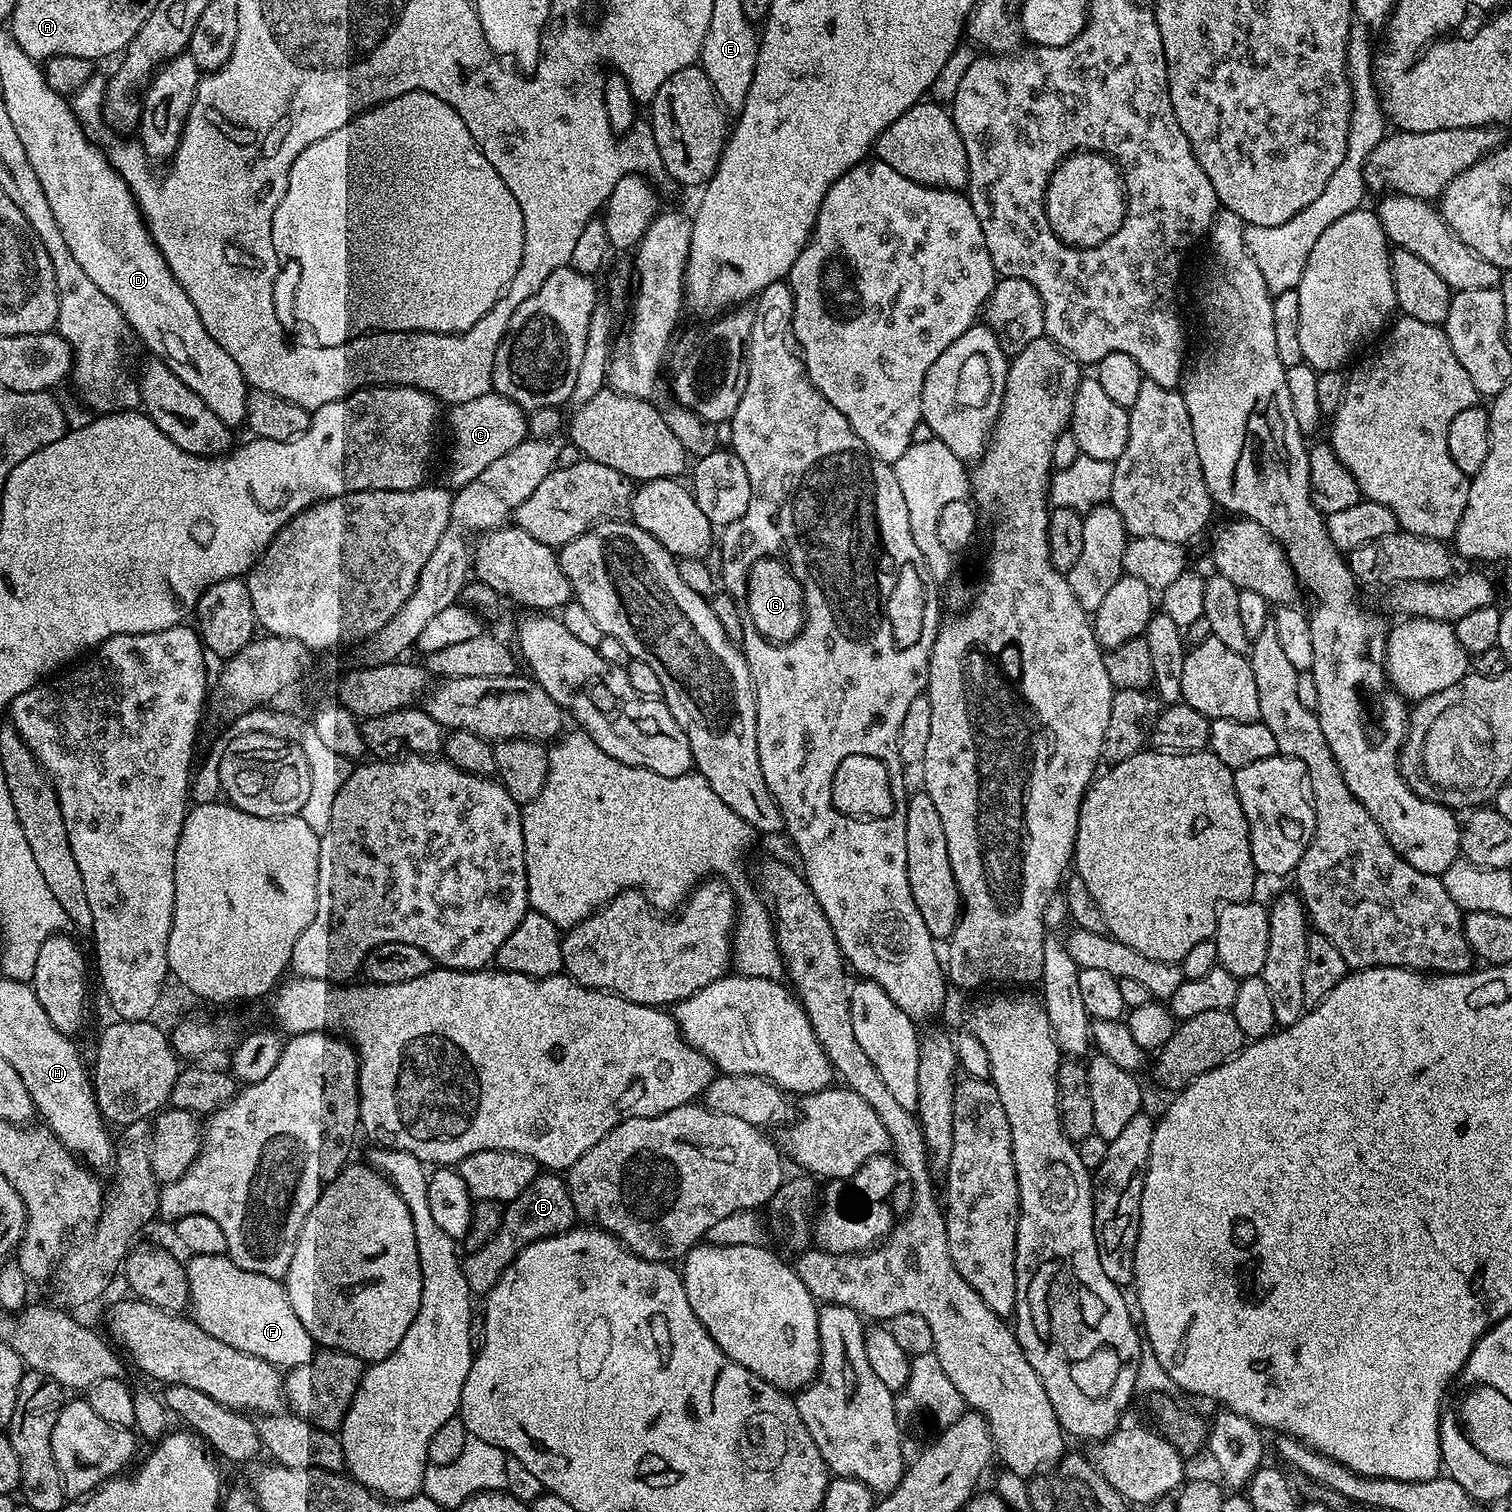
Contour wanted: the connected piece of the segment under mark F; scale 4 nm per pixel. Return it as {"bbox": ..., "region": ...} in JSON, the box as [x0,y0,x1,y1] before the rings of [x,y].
{"bbox":[186,1255,314,1370],"region":[[[227,1255],[192,1256],[189,1261],[186,1267],[190,1316],[206,1334],[284,1370],[309,1363],[314,1354],[312,1335],[302,1326],[298,1314],[294,1314],[294,1306],[290,1306],[280,1280],[242,1270]]]}

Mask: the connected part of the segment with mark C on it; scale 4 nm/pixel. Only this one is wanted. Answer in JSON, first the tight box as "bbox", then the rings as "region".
{"bbox":[446,391,529,490],"region":[[[494,391],[482,394],[482,398],[470,398],[470,402],[451,405],[446,412],[446,428],[447,424],[452,431],[452,449],[448,452],[446,484],[452,490],[466,486],[466,482],[474,482],[490,462],[529,439],[524,409]]]}

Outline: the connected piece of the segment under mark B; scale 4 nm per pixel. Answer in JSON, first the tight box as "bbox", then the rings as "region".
{"bbox":[463,1174,577,1294],"region":[[[537,1174],[534,1182],[530,1182],[530,1186],[526,1186],[518,1198],[507,1201],[497,1233],[480,1250],[463,1257],[464,1273],[470,1290],[474,1294],[486,1294],[522,1249],[539,1240],[569,1232],[577,1220],[576,1211],[570,1202],[567,1179],[560,1174]]]}

